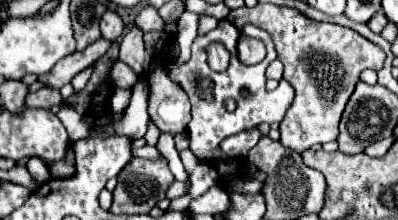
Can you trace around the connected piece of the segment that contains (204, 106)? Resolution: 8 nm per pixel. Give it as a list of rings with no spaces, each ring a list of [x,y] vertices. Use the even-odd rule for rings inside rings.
[[[222,19],[218,23],[218,27],[202,37],[196,37],[194,43],[192,43],[192,59],[182,65],[182,67],[174,67],[172,61],[164,61],[164,67],[170,75],[172,81],[176,81],[190,97],[190,103],[192,103],[192,121],[188,125],[188,135],[190,135],[190,149],[194,155],[198,155],[202,161],[218,161],[216,163],[216,169],[220,173],[220,181],[224,183],[230,183],[238,177],[238,165],[226,165],[226,163],[220,163],[220,159],[226,159],[222,153],[218,153],[218,143],[234,133],[240,133],[240,131],[246,131],[246,129],[252,129],[252,127],[258,127],[260,123],[280,123],[282,117],[286,115],[286,109],[290,109],[292,101],[294,101],[294,89],[292,87],[278,87],[274,91],[266,91],[266,77],[264,77],[264,71],[268,67],[270,61],[276,59],[276,49],[274,49],[274,43],[272,43],[272,37],[262,31],[260,27],[256,25],[244,25],[244,33],[248,37],[256,37],[256,39],[264,39],[266,43],[266,49],[268,49],[268,55],[262,63],[258,65],[242,65],[238,61],[238,55],[236,55],[236,41],[238,41],[238,29],[228,21],[228,19]],[[212,43],[222,43],[228,51],[230,51],[230,65],[224,73],[216,73],[208,67],[206,63],[206,57],[208,57],[208,47]],[[242,87],[248,87],[250,89],[250,97],[248,99],[242,99],[240,95],[240,89]],[[228,97],[232,97],[236,101],[236,111],[226,111],[226,101]]]

